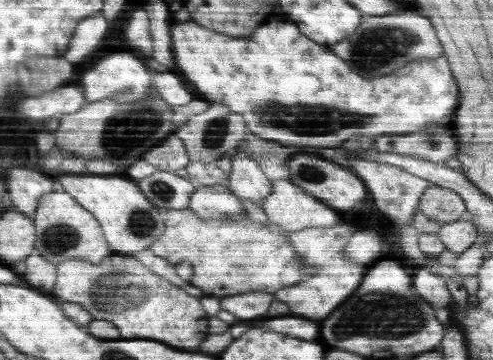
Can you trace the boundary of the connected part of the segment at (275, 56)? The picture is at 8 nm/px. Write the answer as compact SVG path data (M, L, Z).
M271 17L247 39L235 39L227 33L205 29L191 20L172 22L170 36L177 70L195 85L201 99L229 107L231 113L245 118L246 128L256 136L285 145L314 149L335 147L341 141L352 144L353 135L376 138L415 133L423 131L429 123L437 123L445 115L454 116L460 103L457 79L444 55L437 59L415 59L386 76L363 78L351 71L338 54L308 38L298 26L282 17Z

